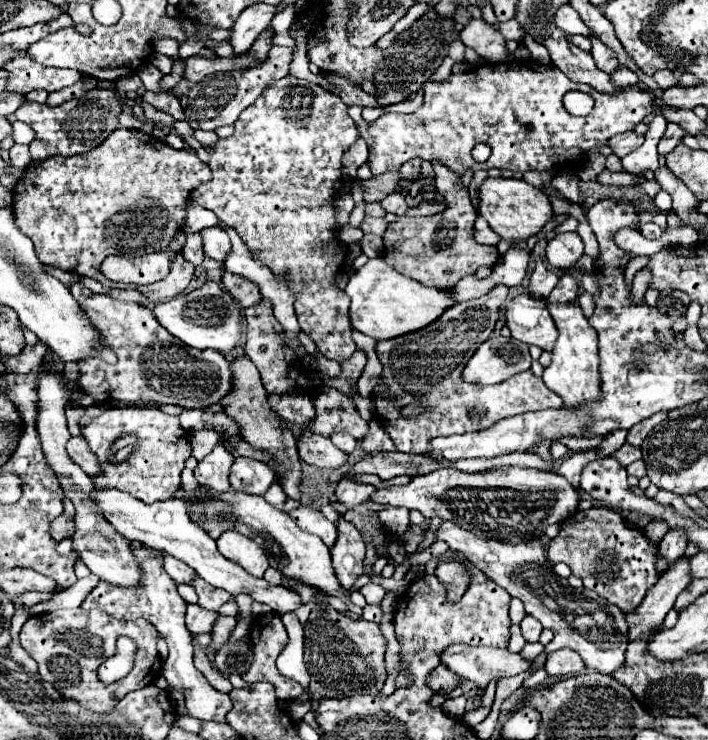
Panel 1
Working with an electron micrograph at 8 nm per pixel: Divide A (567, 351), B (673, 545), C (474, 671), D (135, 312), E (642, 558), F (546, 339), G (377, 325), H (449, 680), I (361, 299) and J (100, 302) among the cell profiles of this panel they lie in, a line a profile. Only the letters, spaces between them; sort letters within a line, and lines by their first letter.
A
B
C
D J
E
F
G I
H

